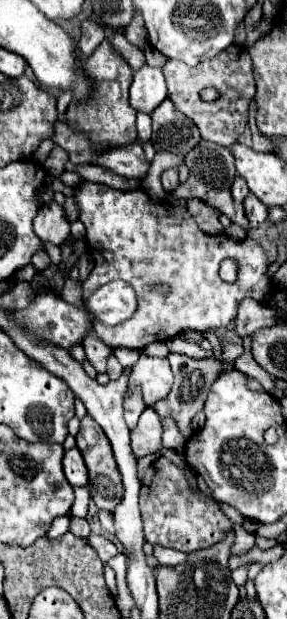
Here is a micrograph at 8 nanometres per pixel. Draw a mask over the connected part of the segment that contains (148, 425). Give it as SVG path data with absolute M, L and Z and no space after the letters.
M147 407L139 417L137 427L131 431L133 453L141 459L153 451L161 449L161 419L153 407Z

